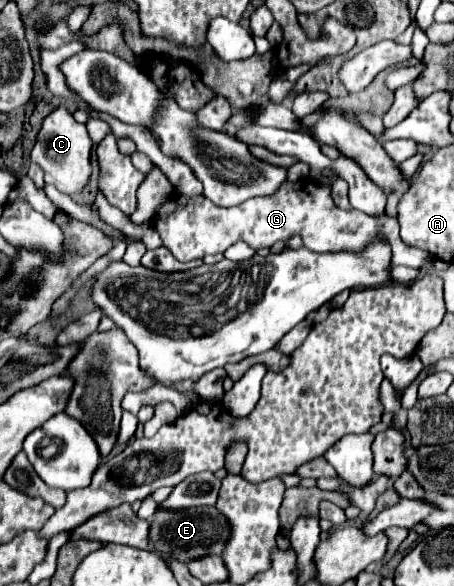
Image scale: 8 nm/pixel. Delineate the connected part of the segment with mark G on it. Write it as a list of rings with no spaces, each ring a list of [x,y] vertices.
[[[286,182],[282,188],[266,198],[252,198],[240,206],[222,208],[214,202],[206,200],[206,196],[182,196],[174,194],[170,200],[160,204],[152,216],[152,226],[158,230],[164,246],[174,254],[176,260],[188,262],[196,258],[204,258],[206,254],[224,252],[230,244],[244,240],[254,250],[270,248],[278,240],[288,240],[294,234],[300,234],[304,246],[314,252],[340,252],[352,250],[358,252],[366,244],[374,240],[374,236],[382,234],[392,248],[392,264],[404,264],[410,268],[422,268],[424,260],[432,258],[426,250],[408,246],[402,242],[398,234],[398,220],[390,216],[372,218],[366,214],[350,214],[348,210],[340,210],[332,196],[330,186],[322,188],[310,182]]]

